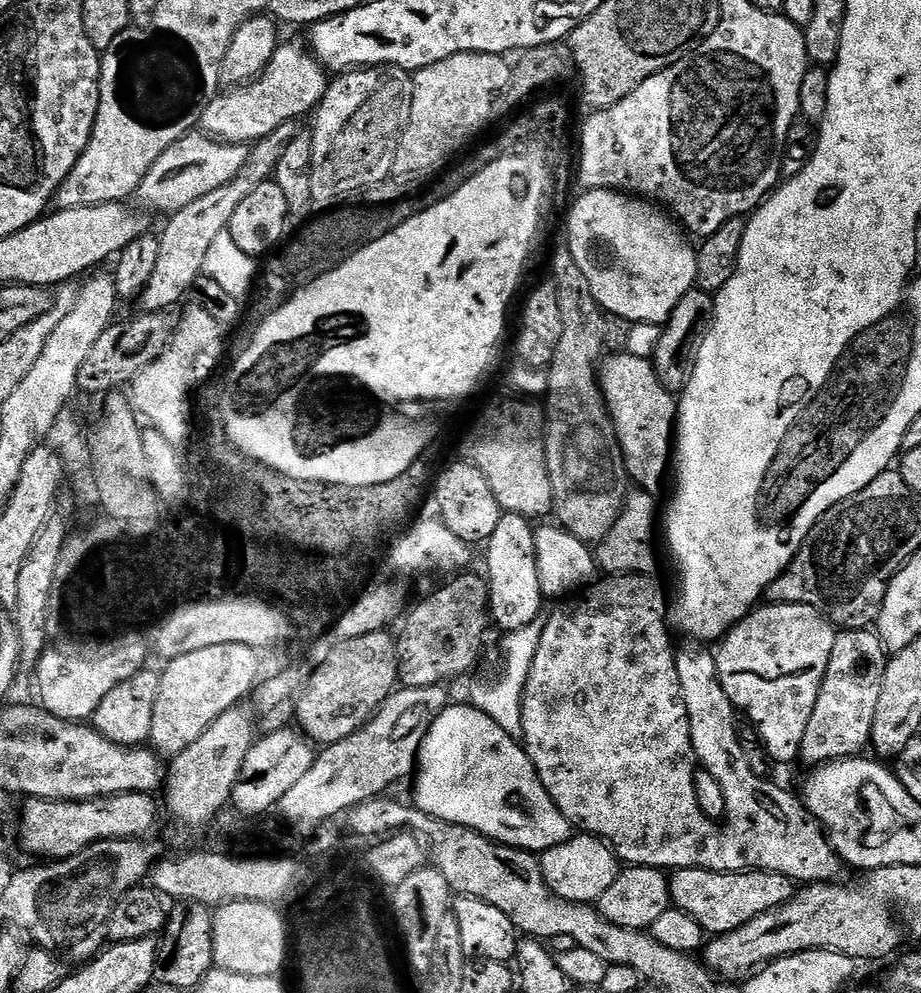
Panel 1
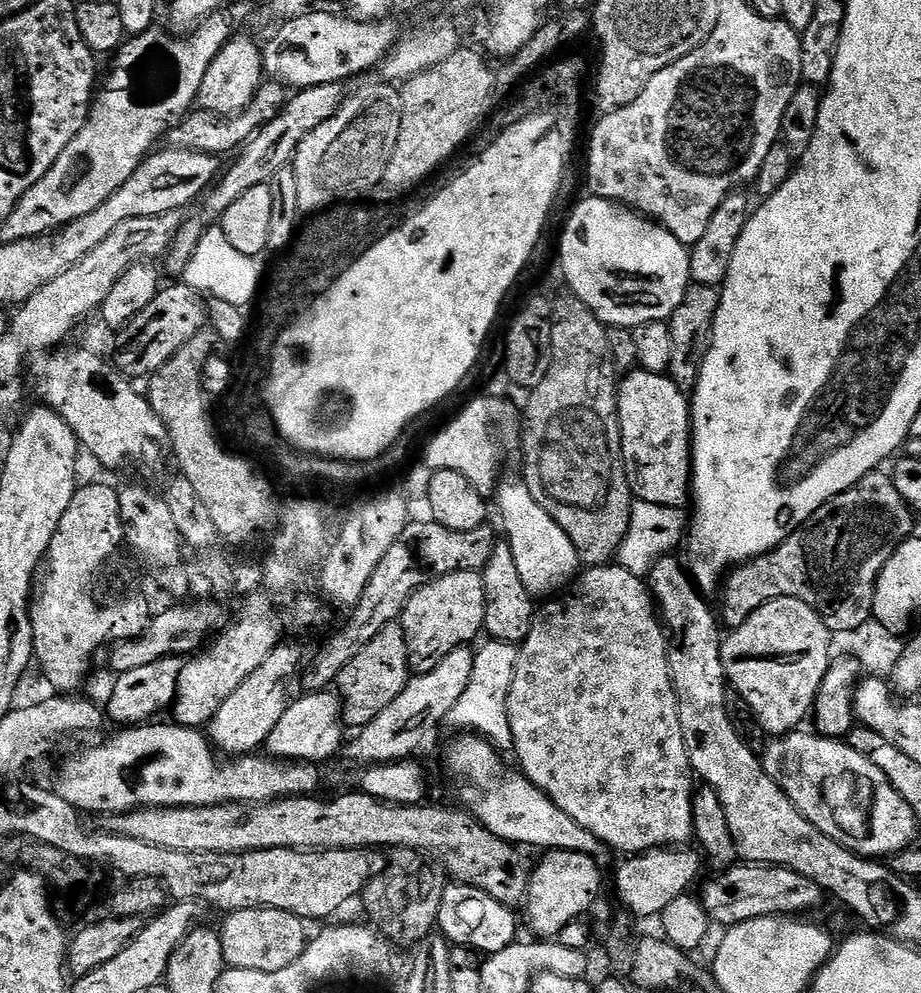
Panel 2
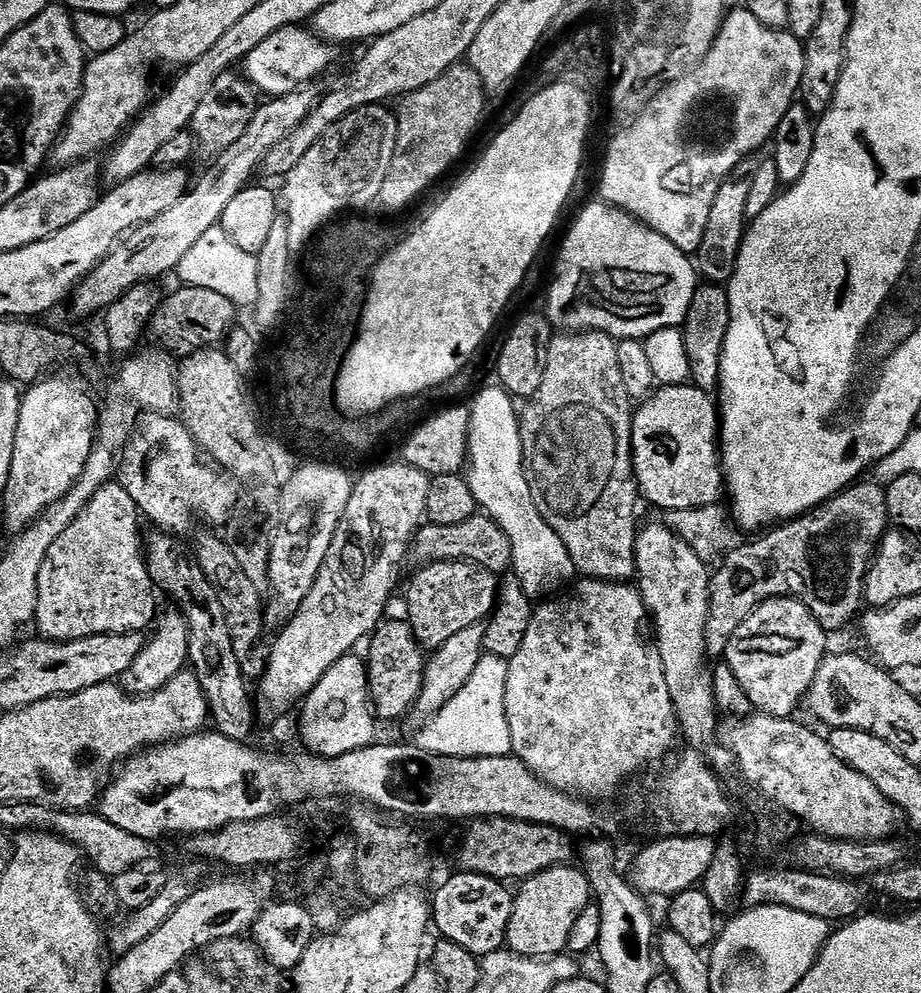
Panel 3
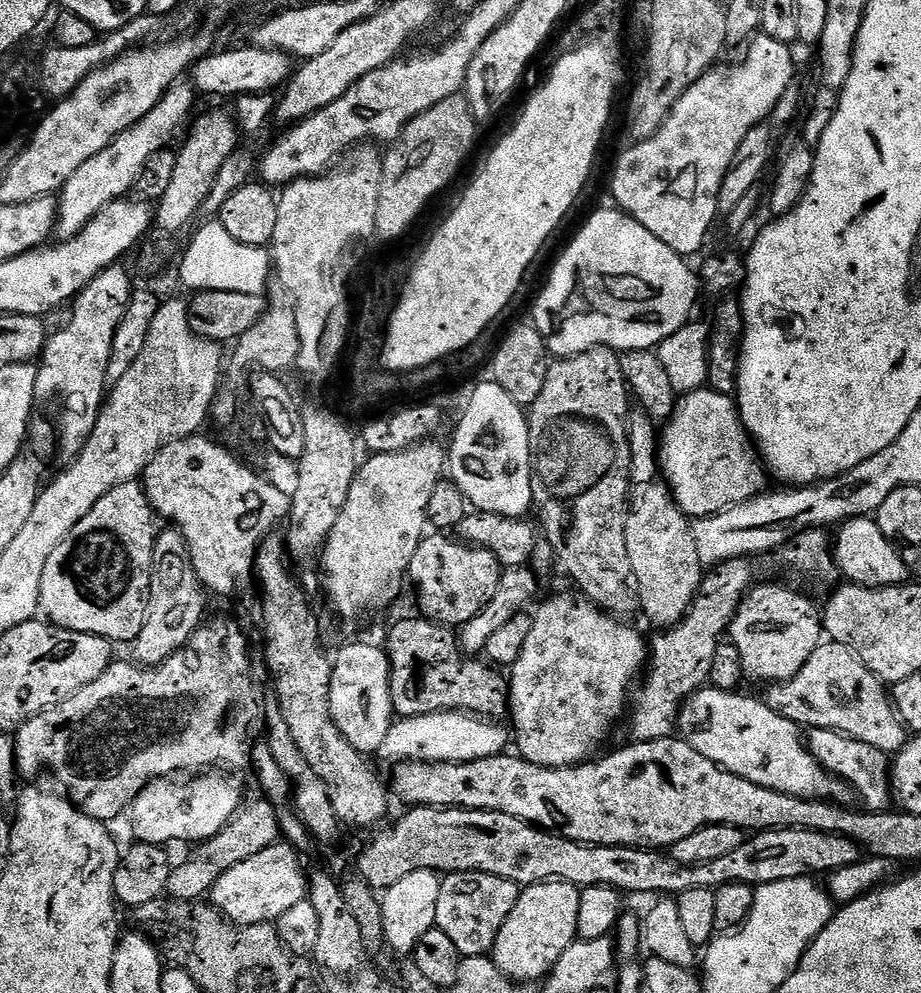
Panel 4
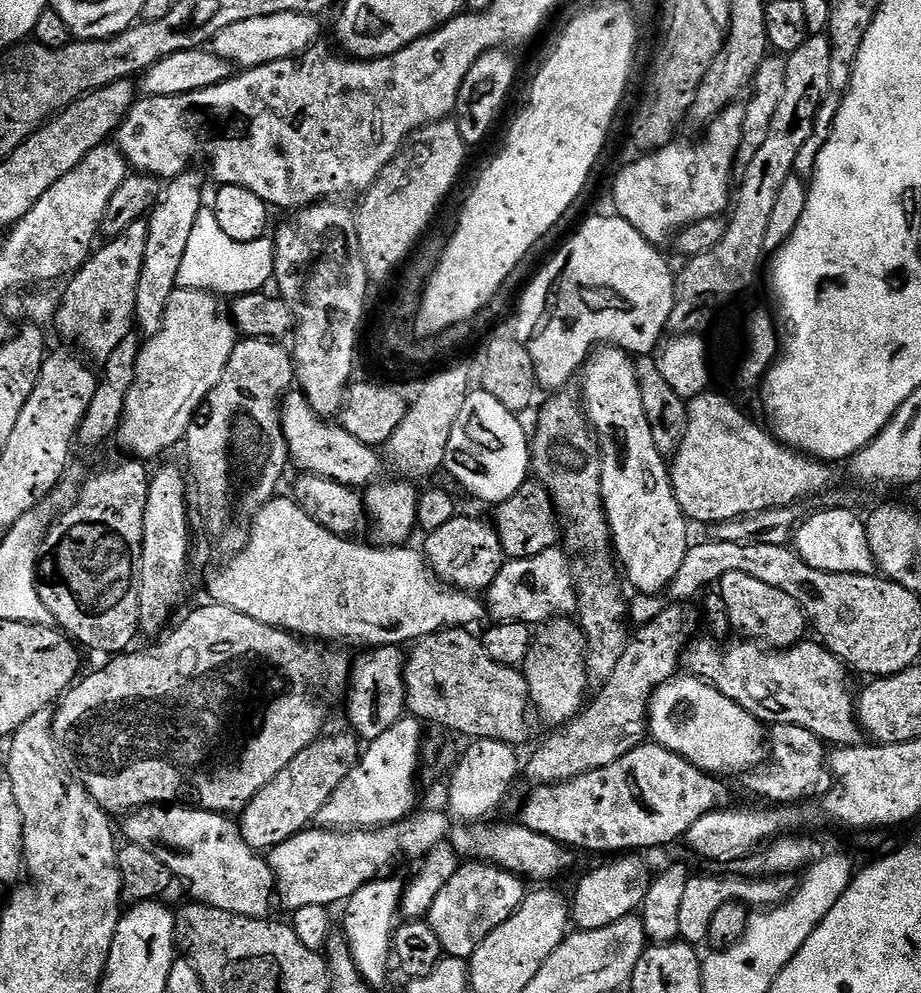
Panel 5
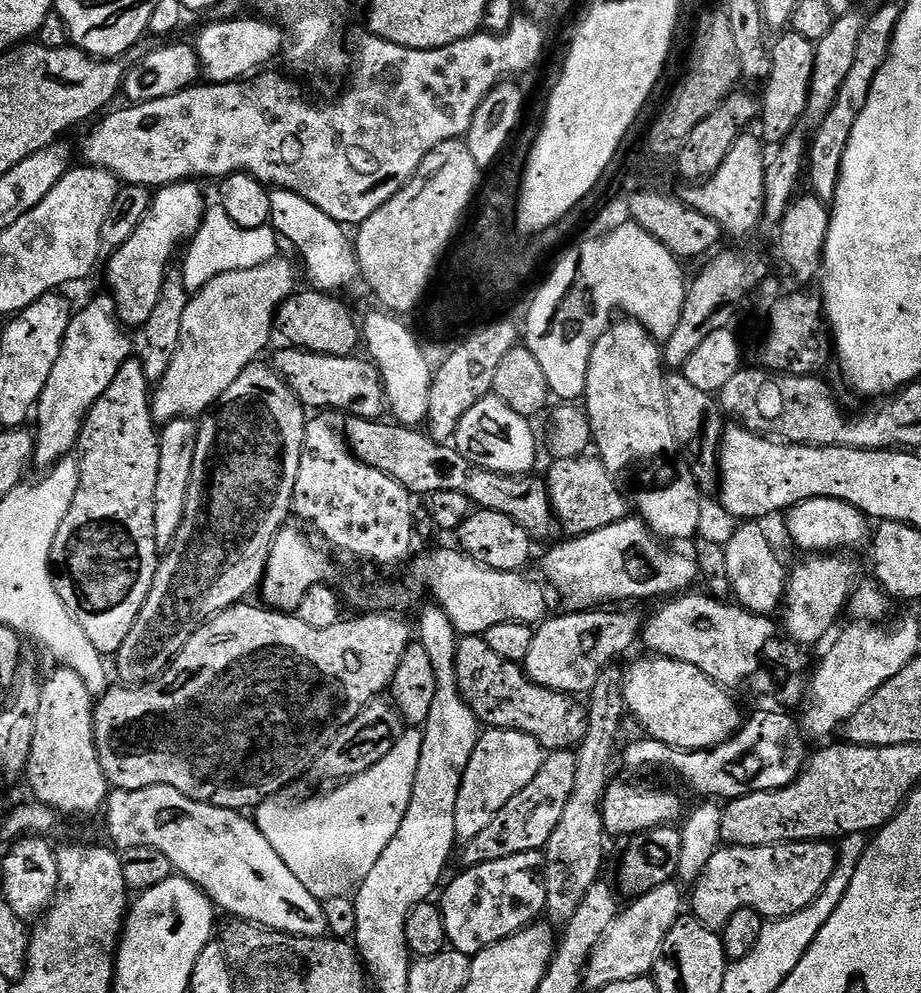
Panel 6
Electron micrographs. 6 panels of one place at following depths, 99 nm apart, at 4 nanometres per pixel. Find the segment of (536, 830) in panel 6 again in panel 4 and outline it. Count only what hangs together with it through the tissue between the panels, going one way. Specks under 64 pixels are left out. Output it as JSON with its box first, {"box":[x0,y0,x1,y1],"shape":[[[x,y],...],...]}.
{"box":[630,558,757,741],"shape":[[[741,558],[715,565],[700,581],[700,592],[684,619],[651,637],[650,663],[646,668],[648,685],[635,693],[630,704],[633,741],[669,739],[677,731],[684,701],[711,681],[708,679],[720,652],[720,639],[723,636],[725,639],[736,611],[757,583],[756,568],[752,564],[755,563],[751,559]]]}

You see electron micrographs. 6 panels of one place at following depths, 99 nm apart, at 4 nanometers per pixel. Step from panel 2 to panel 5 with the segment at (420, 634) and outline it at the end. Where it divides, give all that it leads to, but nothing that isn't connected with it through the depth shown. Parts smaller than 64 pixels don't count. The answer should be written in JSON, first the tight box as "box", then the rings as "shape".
{"box":[428,514,506,590],"shape":[[[457,514],[446,526],[428,532],[428,563],[441,581],[453,588],[465,590],[488,590],[506,561],[506,553],[494,523],[479,520],[476,516]]]}

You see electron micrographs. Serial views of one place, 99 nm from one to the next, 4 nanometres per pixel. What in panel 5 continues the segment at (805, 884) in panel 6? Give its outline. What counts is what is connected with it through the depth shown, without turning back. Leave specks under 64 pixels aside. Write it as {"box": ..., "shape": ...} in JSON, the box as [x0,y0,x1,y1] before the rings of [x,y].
{"box":[680,874,798,946],"shape":[[[743,874],[736,876],[696,876],[689,875],[686,891],[682,897],[682,914],[680,915],[680,933],[685,941],[694,946],[705,943],[710,934],[710,926],[714,922],[714,914],[726,906],[731,900],[741,900],[749,906],[775,906],[784,903],[798,884],[791,875],[769,876],[767,878],[749,878]]]}

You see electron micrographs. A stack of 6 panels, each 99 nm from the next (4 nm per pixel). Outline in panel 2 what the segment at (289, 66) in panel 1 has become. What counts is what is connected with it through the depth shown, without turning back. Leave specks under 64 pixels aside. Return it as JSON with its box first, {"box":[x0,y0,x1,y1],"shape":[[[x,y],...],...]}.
{"box":[166,82,290,158],"shape":[[[266,82],[258,90],[254,102],[245,112],[237,116],[221,118],[211,116],[208,112],[193,110],[181,119],[178,126],[173,126],[166,137],[168,148],[184,148],[188,152],[205,152],[217,158],[224,158],[227,152],[235,153],[244,147],[265,124],[273,120],[290,99],[290,92],[285,85]]]}

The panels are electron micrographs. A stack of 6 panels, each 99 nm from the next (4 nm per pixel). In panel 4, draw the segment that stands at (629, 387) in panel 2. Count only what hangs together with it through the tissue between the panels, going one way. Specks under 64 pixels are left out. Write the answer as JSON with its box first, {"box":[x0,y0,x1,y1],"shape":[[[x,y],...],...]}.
{"box":[658,386,769,516],"shape":[[[707,386],[685,392],[677,399],[674,414],[663,428],[658,436],[660,470],[664,474],[664,481],[668,483],[668,489],[672,491],[672,497],[685,516],[713,516],[730,506],[738,506],[761,495],[769,487],[766,465],[752,437],[748,435],[737,401],[732,396],[715,392]]]}

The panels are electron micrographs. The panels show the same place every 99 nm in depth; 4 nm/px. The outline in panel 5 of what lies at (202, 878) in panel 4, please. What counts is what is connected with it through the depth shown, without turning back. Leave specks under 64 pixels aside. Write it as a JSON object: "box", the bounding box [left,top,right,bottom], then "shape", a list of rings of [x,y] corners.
{"box":[239,736,352,850],"shape":[[[327,736],[306,746],[306,750],[302,750],[302,754],[298,754],[298,758],[294,758],[294,762],[290,762],[282,774],[278,774],[278,778],[258,790],[258,794],[254,794],[252,801],[239,813],[240,833],[252,848],[271,850],[304,831],[319,817],[321,810],[328,805],[328,799],[348,777],[350,768],[344,765],[344,759],[352,748],[351,738]]]}

